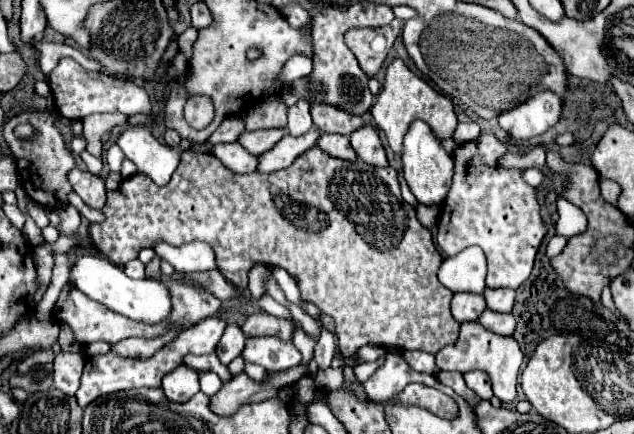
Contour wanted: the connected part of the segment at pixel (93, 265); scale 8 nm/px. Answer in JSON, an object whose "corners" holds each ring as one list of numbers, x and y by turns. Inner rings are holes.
{"corners":[[78,254,76,256,76,262,70,272,70,282,78,290,82,290,86,296,90,296,92,300,104,304,106,308,110,308,118,314,138,320,138,322,156,324,156,322,164,320,170,312,170,292,162,282,150,280,150,278,132,280,122,272,120,266,114,266,110,260,96,256,96,254]]}

